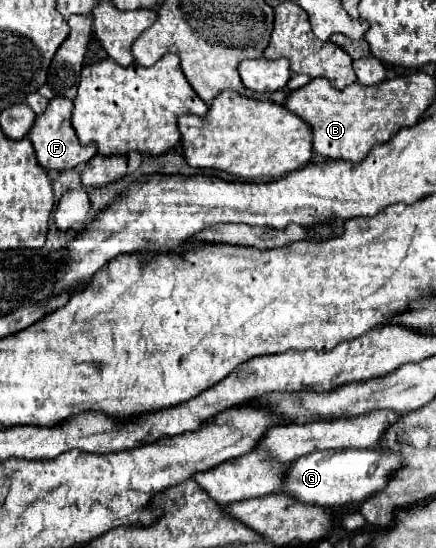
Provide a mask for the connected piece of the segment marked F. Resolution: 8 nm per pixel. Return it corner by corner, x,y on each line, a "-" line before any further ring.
54,98
50,100
46,112
42,116
36,118
28,138
34,146
34,152
36,152
36,160
42,168
46,170
72,170
76,168
78,164
86,164
92,156
96,156
96,146
94,144
88,144
88,146
82,146
76,138
76,132
70,124
70,116
72,116
72,102
68,98

